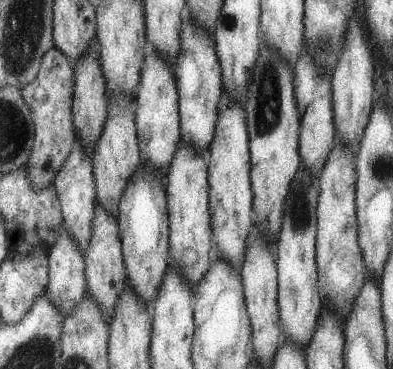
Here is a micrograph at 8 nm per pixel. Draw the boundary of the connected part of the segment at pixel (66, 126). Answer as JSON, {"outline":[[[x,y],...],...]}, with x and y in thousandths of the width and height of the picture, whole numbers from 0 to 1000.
{"outline":[[[135,125],[104,152],[94,206],[51,244],[64,282],[79,295],[87,336],[81,412],[64,450],[71,455],[71,480],[89,515],[104,515],[132,499],[155,444],[170,434],[186,401],[186,382],[193,374],[181,309],[186,214],[188,190],[176,160]]]}

